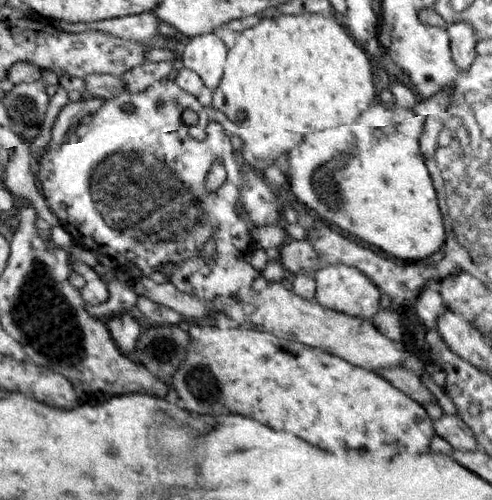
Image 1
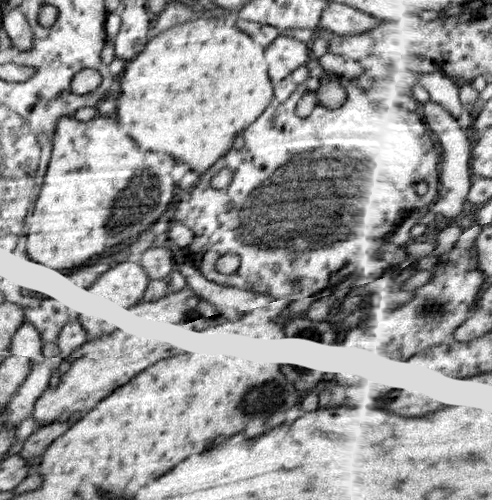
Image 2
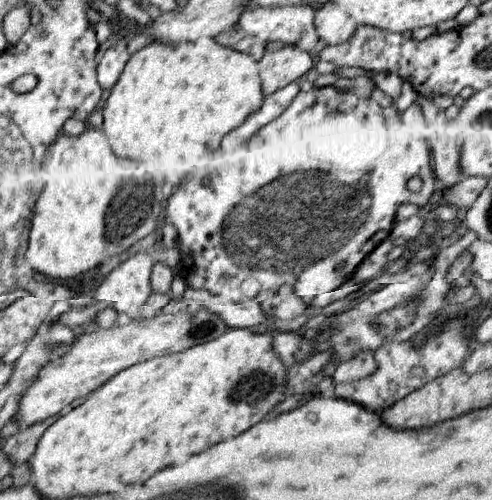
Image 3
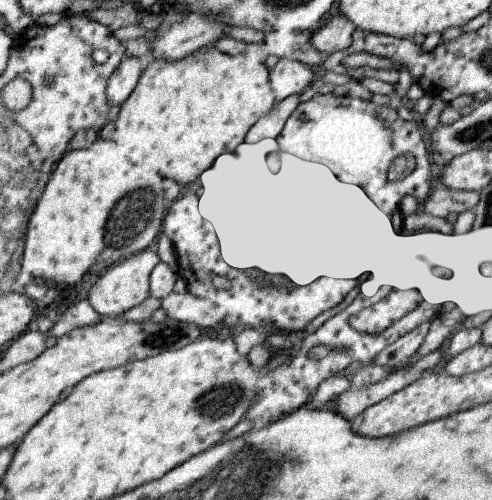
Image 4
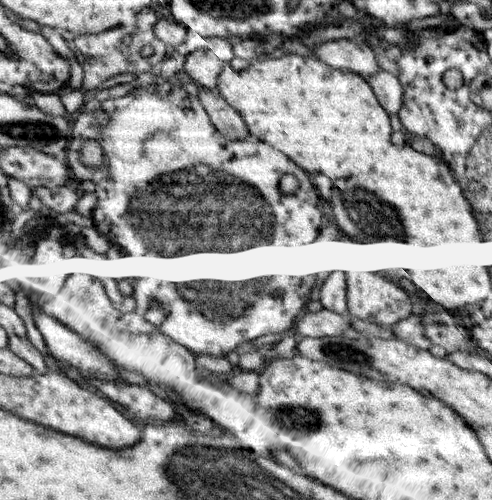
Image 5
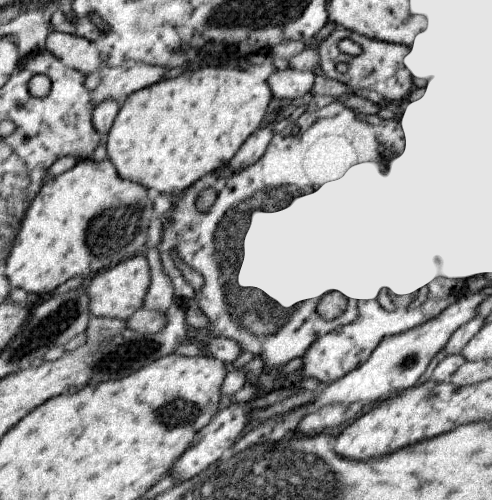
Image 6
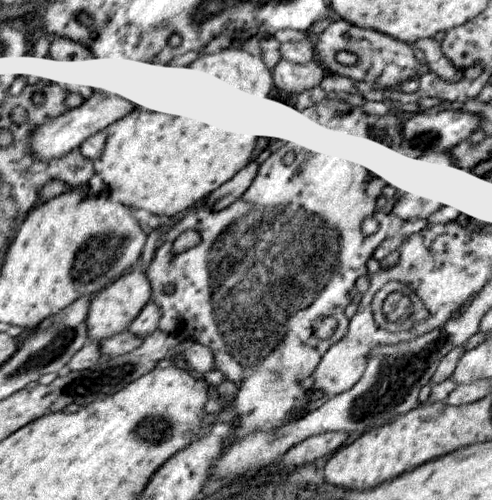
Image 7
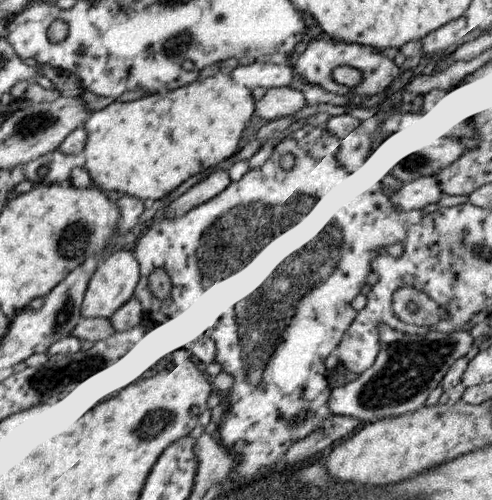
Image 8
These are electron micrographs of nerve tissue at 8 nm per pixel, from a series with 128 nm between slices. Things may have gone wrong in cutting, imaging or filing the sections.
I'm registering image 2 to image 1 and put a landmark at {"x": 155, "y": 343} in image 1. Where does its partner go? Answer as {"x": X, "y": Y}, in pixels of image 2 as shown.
{"x": 332, "y": 330}

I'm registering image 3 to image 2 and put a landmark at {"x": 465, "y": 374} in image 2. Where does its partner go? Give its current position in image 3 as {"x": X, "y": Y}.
{"x": 472, "y": 401}

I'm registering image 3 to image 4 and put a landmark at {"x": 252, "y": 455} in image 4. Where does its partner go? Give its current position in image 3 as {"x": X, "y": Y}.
{"x": 270, "y": 447}

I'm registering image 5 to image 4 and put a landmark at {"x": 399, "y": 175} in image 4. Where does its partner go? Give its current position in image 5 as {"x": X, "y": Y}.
{"x": 91, "y": 165}

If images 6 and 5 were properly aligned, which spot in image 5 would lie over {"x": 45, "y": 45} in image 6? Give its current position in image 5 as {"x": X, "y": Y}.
{"x": 455, "y": 37}

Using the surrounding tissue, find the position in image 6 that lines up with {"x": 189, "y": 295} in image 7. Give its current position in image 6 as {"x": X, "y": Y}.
{"x": 191, "y": 285}

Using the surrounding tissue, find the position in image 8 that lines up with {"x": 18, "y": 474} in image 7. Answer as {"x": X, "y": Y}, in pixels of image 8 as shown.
{"x": 20, "y": 484}

